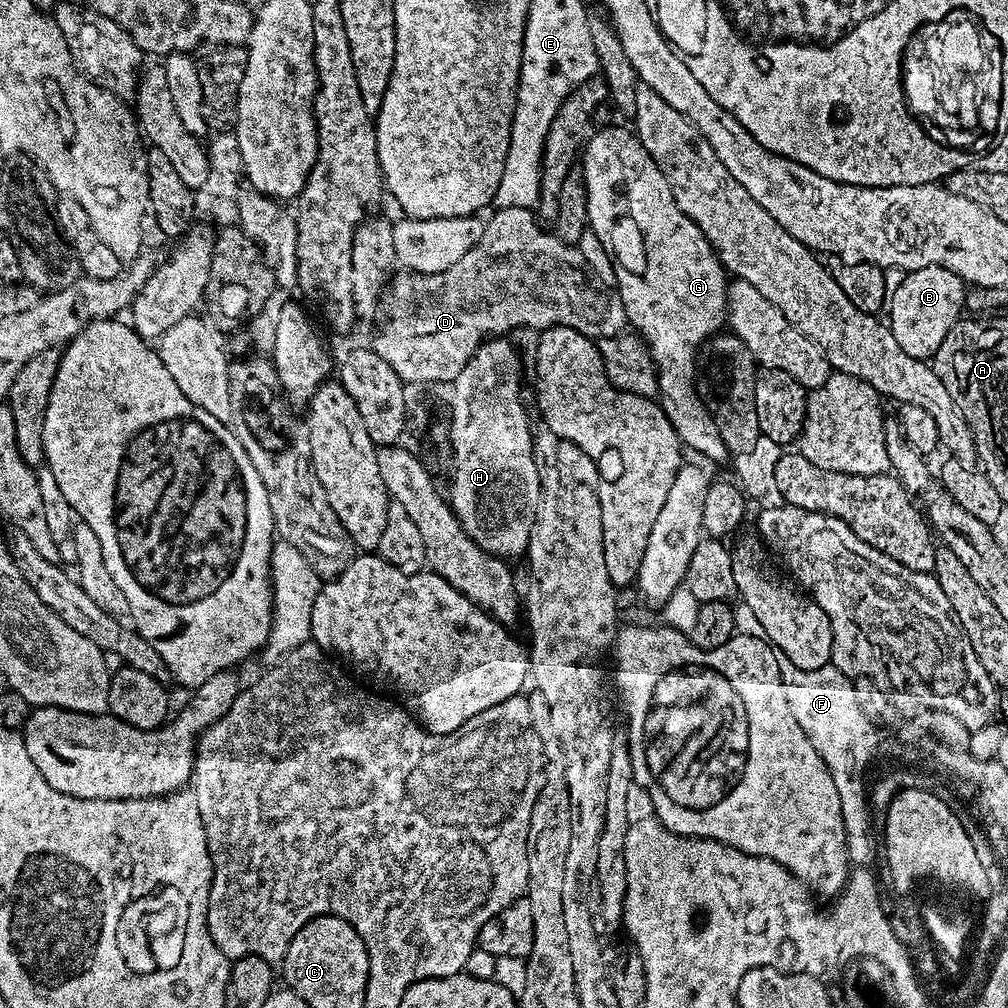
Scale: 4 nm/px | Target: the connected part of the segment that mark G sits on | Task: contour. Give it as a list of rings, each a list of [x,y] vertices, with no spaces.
[[[624,128],[593,131],[583,145],[582,175],[588,199],[588,228],[618,265],[614,281],[616,280],[616,288],[620,291],[619,307],[627,323],[629,320],[637,328],[635,331],[642,337],[647,353],[655,365],[658,403],[668,415],[668,421],[674,426],[681,445],[685,449],[693,448],[698,455],[720,464],[724,459],[729,459],[730,453],[728,447],[721,442],[712,416],[694,391],[692,359],[695,356],[697,359],[698,349],[705,341],[721,331],[720,320],[722,324],[722,317],[726,312],[726,269],[692,220],[678,210],[666,178],[649,158],[648,152],[640,144],[639,136],[629,129],[628,132]]]

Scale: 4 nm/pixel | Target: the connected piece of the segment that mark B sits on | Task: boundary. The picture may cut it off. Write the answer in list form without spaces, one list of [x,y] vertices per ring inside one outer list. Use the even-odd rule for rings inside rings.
[[[944,268],[919,269],[907,273],[903,279],[896,293],[890,296],[890,307],[887,309],[890,331],[908,356],[927,361],[938,346],[942,346],[942,338],[946,338],[948,331],[961,319],[966,284],[958,274]]]

